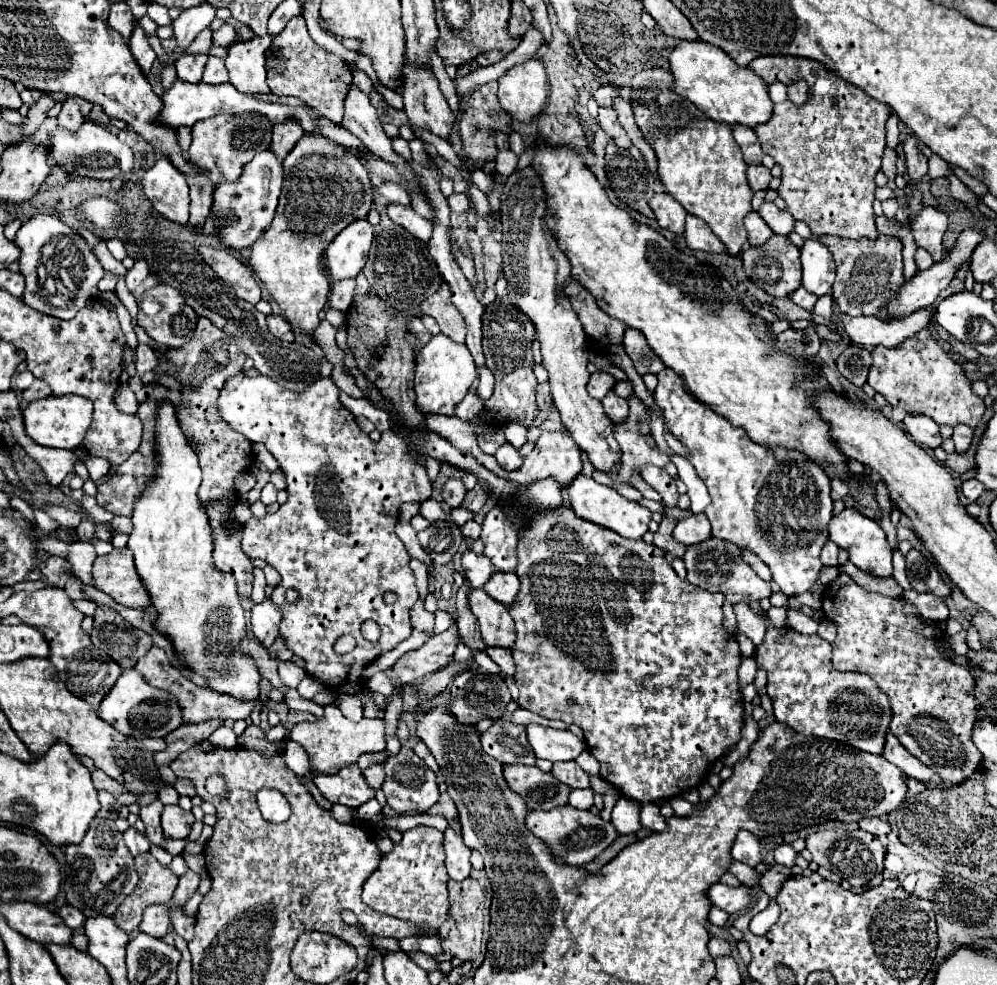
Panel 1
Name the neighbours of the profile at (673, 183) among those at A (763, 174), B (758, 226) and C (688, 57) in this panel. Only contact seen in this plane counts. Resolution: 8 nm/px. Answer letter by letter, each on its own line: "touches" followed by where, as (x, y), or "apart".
A: touches (747, 180)
B: touches (745, 228)
C: touches (692, 102)

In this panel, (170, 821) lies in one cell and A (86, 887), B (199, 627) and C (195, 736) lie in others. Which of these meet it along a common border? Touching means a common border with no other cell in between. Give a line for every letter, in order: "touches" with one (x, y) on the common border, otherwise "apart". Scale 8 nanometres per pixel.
A: apart
B: apart
C: apart

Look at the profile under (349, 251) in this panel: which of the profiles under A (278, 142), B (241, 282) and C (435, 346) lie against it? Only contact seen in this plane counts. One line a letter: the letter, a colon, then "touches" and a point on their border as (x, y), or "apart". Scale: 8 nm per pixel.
A: apart
B: apart
C: apart

